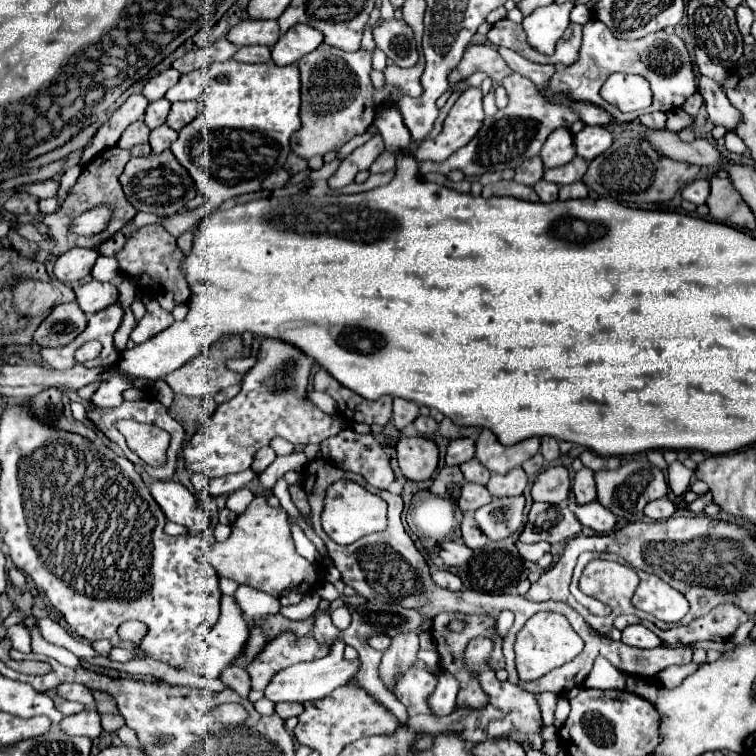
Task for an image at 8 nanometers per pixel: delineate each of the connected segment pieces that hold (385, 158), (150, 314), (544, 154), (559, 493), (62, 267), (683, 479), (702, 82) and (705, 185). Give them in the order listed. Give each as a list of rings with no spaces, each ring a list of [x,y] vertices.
[[[387,151],[382,153],[371,165],[370,174],[377,174],[394,169],[396,165],[395,156]]]
[[[143,297],[143,305],[145,305],[147,313],[145,313],[145,317],[137,323],[137,327],[131,333],[131,341],[135,345],[139,345],[139,343],[143,343],[143,341],[147,341],[151,337],[155,337],[157,333],[161,333],[163,329],[167,329],[173,323],[171,313],[163,311],[155,299]]]
[[[569,129],[553,131],[553,135],[549,135],[549,139],[545,141],[545,145],[541,149],[541,159],[547,169],[567,165],[573,157],[575,157],[573,133]]]
[[[549,467],[541,471],[531,487],[531,497],[533,501],[543,501],[543,503],[553,503],[559,505],[567,501],[571,491],[571,477],[565,467]]]
[[[73,247],[65,251],[57,259],[57,279],[63,283],[75,283],[83,277],[87,277],[93,269],[95,259],[99,253],[95,249],[85,249],[85,247]]]
[[[676,460],[667,469],[668,486],[676,496],[682,496],[684,489],[690,485],[693,471]]]
[[[699,77],[699,91],[705,97],[705,107],[713,125],[721,125],[729,131],[735,131],[737,123],[741,123],[741,113],[731,107],[723,89],[709,77]]]
[[[695,179],[681,191],[681,197],[685,201],[695,203],[695,205],[703,205],[707,195],[709,195],[709,181],[707,179]]]

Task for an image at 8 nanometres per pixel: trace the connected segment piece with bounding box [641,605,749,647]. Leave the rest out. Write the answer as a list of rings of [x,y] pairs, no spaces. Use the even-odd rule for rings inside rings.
[[[719,605],[685,627],[671,627],[663,631],[655,627],[651,621],[641,621],[641,623],[647,629],[651,629],[663,641],[665,647],[687,647],[697,641],[727,641],[733,637],[737,627],[747,619],[749,615],[745,615],[735,605]]]

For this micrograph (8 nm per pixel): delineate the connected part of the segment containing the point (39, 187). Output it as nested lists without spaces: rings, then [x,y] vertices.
[[[49,179],[49,181],[43,181],[43,183],[33,183],[33,185],[17,187],[15,191],[27,191],[27,193],[39,197],[39,199],[45,199],[45,197],[57,195],[57,189],[59,189],[59,179]]]

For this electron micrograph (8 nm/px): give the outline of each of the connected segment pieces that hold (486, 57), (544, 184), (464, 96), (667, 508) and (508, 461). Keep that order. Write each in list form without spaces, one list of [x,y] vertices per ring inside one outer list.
[[[469,45],[459,65],[449,75],[448,82],[452,86],[475,71],[487,73],[493,83],[499,83],[505,75],[511,73],[493,45]]]
[[[541,179],[539,183],[535,183],[533,189],[537,191],[537,195],[539,195],[539,199],[541,199],[543,203],[555,201],[555,199],[557,199],[557,193],[559,193],[559,185],[549,183],[549,181],[543,181],[543,179]]]
[[[469,87],[461,93],[457,103],[451,107],[443,131],[431,139],[423,141],[417,149],[417,161],[445,161],[457,149],[465,147],[479,131],[485,119],[483,113],[483,93],[477,87]]]
[[[665,495],[661,499],[655,499],[655,501],[649,501],[647,507],[645,507],[645,515],[653,521],[661,521],[661,519],[669,519],[673,513],[677,511],[675,503]]]
[[[483,429],[477,439],[477,459],[491,471],[491,473],[507,473],[519,467],[523,461],[531,459],[539,451],[539,439],[529,437],[517,445],[505,447],[493,435],[493,431]]]

